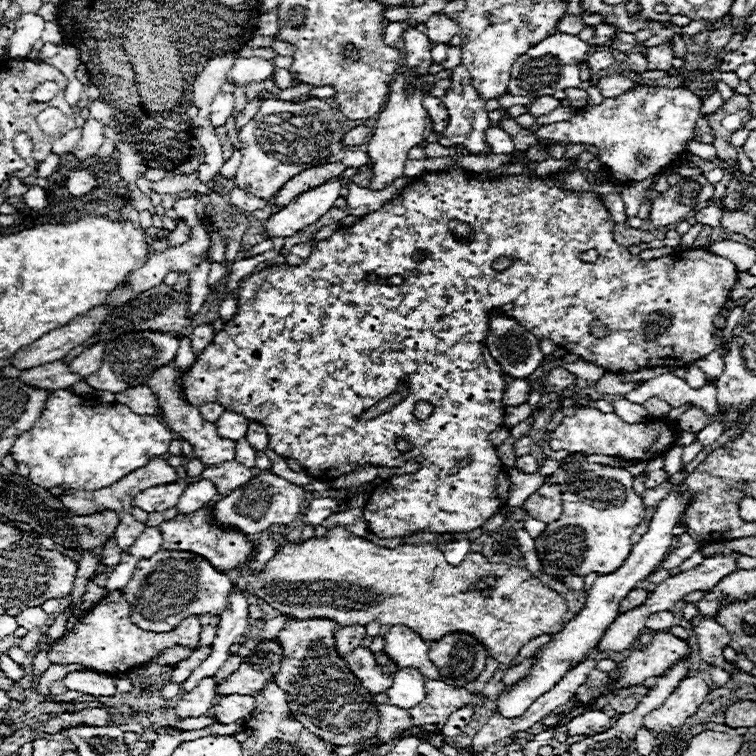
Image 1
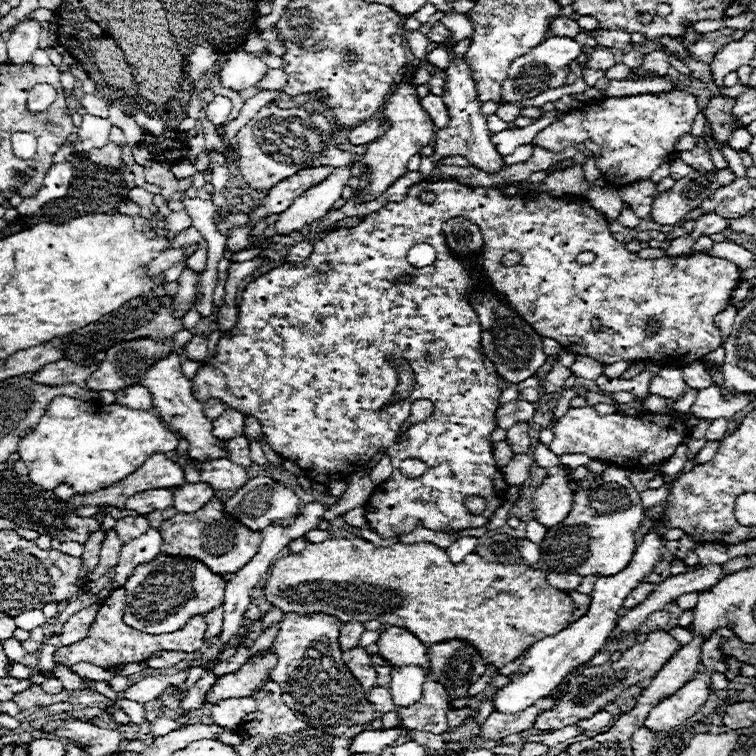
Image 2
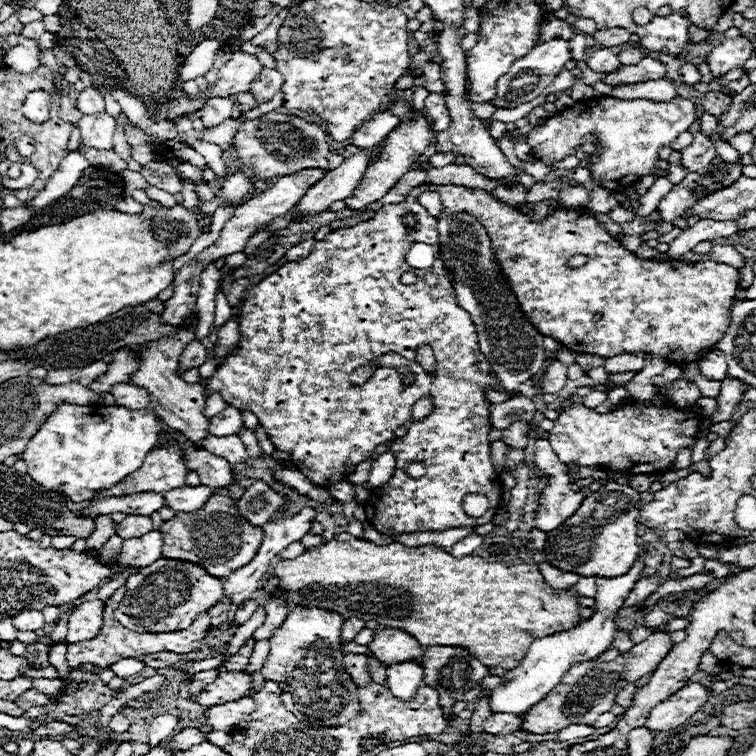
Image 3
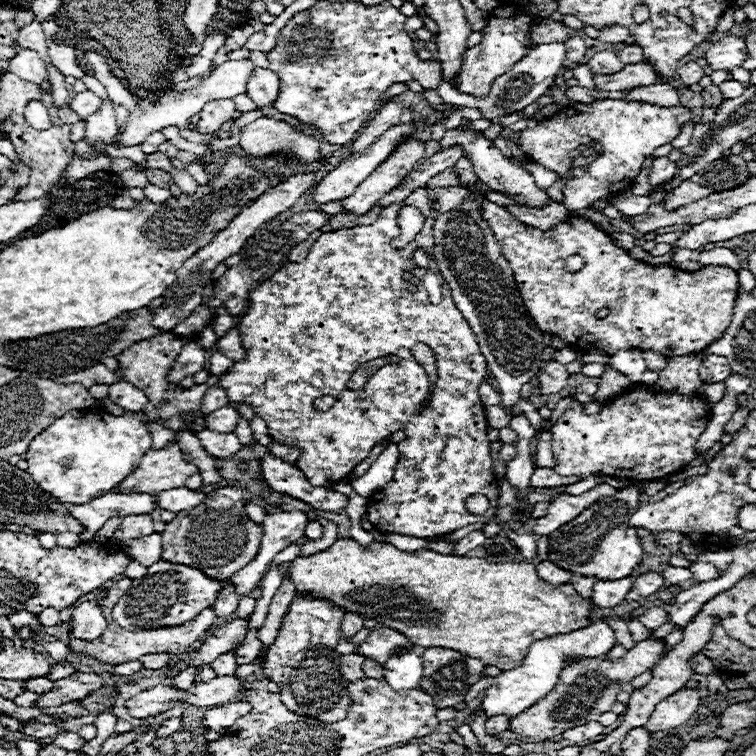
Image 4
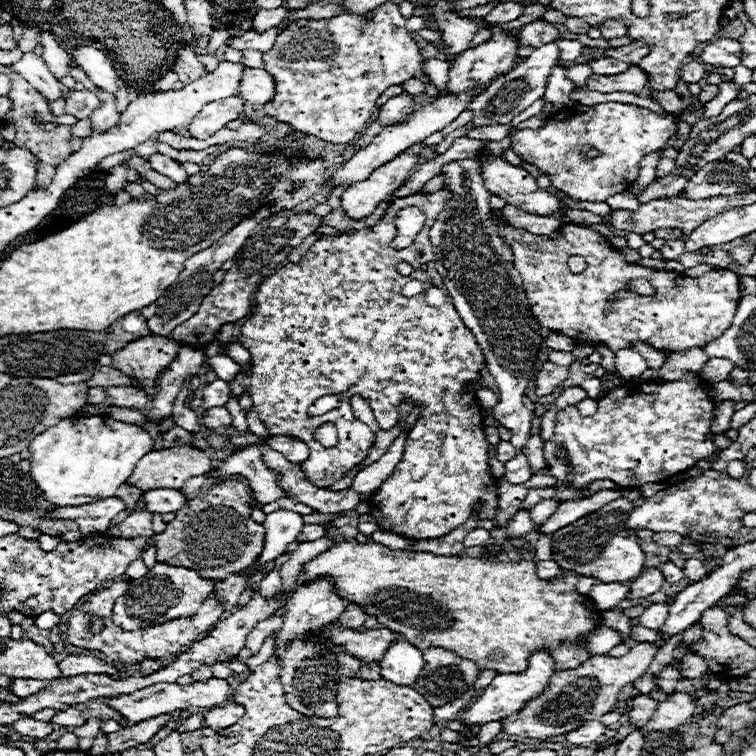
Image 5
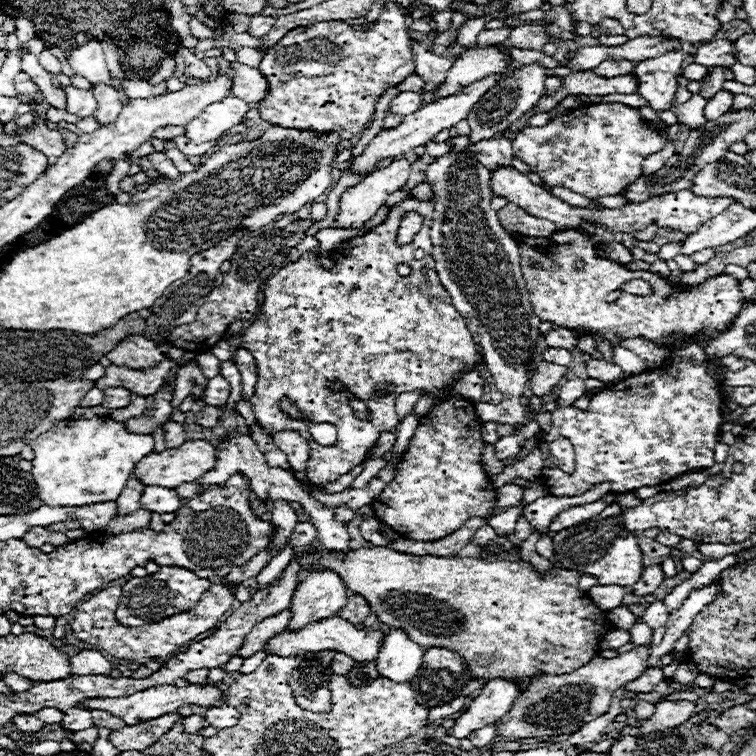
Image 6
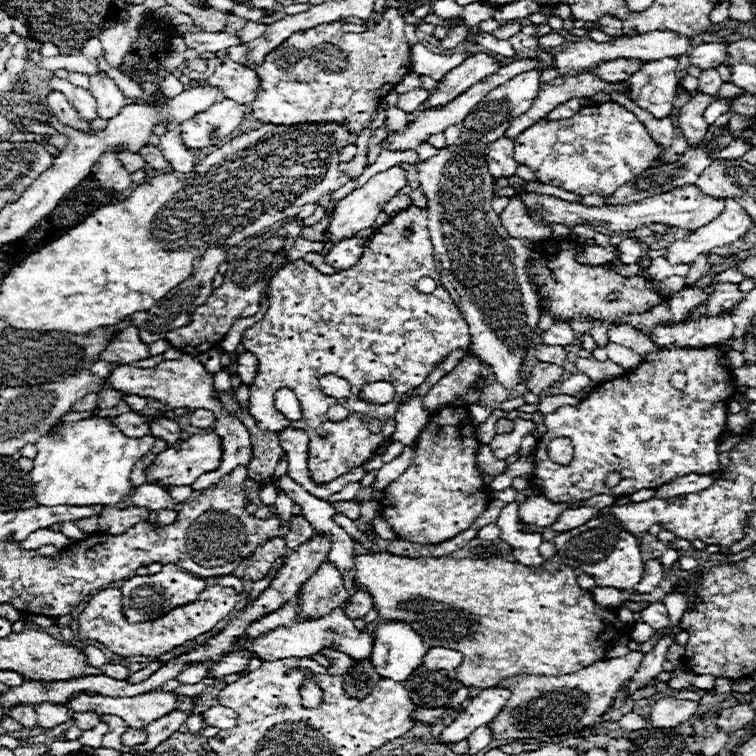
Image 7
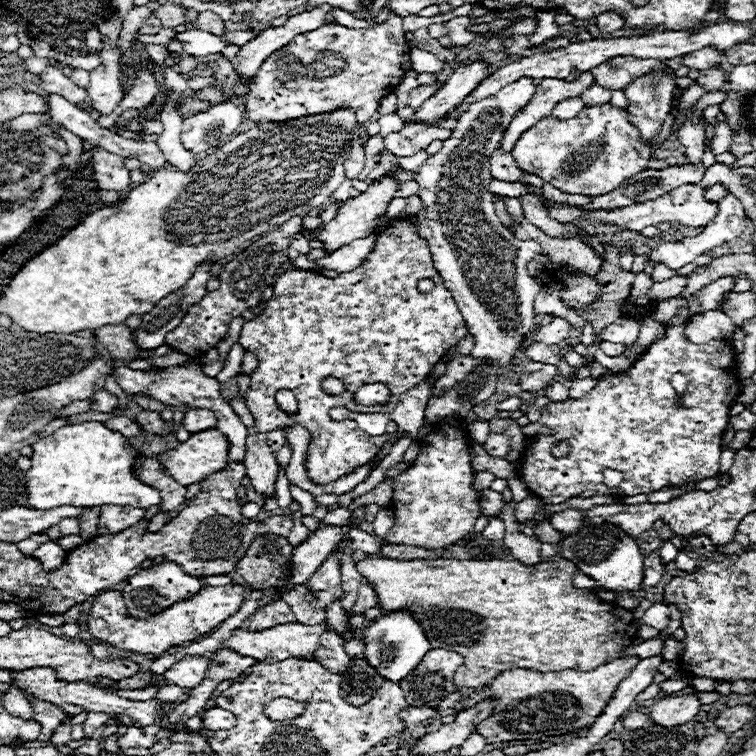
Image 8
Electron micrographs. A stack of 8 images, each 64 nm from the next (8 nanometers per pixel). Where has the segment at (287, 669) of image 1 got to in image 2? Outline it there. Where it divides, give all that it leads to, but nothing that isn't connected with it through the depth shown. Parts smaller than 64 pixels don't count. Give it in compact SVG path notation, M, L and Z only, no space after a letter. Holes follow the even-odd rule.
M286 614L272 646L278 662L270 672L270 680L280 684L284 702L298 720L332 736L344 734L354 724L370 724L374 720L374 708L370 708L364 688L342 660L334 616Z

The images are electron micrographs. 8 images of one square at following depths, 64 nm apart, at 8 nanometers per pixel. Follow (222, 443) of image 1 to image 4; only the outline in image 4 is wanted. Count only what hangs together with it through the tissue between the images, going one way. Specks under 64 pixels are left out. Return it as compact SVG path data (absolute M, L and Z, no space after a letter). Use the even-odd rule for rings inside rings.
M166 332L166 334L160 334L160 336L154 336L154 338L148 338L148 340L132 344L130 348L126 348L118 356L118 362L124 366L124 380L146 392L148 400L154 404L156 414L160 416L160 420L164 422L166 428L176 430L176 432L178 430L188 430L186 424L184 424L184 414L190 412L194 416L194 428L192 430L194 432L202 432L202 430L206 430L206 420L204 420L204 414L200 412L202 398L204 398L206 390L216 384L218 378L215 375L211 375L207 382L194 385L188 390L168 382L168 372L174 366L176 358L178 358L178 354L180 354L180 350L182 350L182 346L186 342L192 342L192 340L186 340L182 336L174 336L172 332Z

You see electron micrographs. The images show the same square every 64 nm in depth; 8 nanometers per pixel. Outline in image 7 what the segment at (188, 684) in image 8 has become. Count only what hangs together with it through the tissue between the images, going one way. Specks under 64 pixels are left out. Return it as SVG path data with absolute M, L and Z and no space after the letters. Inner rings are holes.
M198 664L198 666L186 666L182 670L182 674L178 674L178 680L182 684L198 684L200 680L204 680L208 676L208 666Z

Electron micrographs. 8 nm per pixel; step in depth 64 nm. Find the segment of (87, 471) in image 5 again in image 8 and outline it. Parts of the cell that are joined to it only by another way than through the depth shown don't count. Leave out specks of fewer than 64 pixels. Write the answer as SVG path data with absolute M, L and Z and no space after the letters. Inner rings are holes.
M82 422L58 428L54 434L40 438L34 444L32 468L26 472L28 504L36 510L56 506L104 506L104 504L134 504L150 508L148 498L156 492L132 476L132 462L140 448L132 450L126 436L106 428L102 422Z

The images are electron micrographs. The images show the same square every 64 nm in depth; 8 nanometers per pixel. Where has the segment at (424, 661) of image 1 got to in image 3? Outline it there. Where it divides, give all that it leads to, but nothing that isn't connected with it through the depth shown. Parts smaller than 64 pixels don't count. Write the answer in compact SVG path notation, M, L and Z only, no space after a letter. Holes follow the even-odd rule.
M398 628L378 630L368 648L372 650L372 656L384 664L398 664L402 660L418 660L418 664L422 664L422 646L408 632Z

